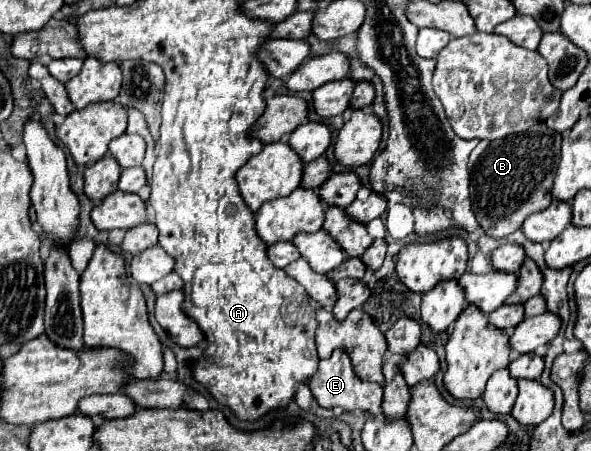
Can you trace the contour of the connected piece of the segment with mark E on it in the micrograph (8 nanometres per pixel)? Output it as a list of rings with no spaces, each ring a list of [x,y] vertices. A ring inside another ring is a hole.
[[[335,350],[331,354],[331,358],[321,360],[319,362],[319,372],[313,376],[313,380],[309,382],[309,388],[317,400],[319,406],[323,408],[343,408],[345,412],[353,412],[353,410],[363,410],[369,412],[373,416],[381,416],[381,400],[383,400],[383,388],[379,384],[371,384],[371,382],[363,382],[361,378],[357,378],[357,374],[353,372],[351,360],[343,350]]]

